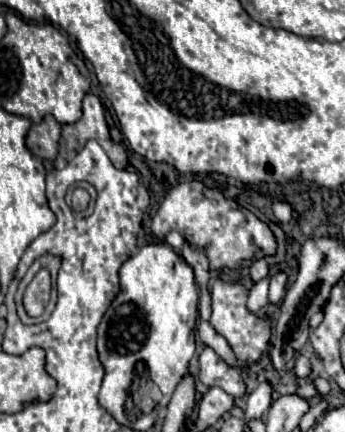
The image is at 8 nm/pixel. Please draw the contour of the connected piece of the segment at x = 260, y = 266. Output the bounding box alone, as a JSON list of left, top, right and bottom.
[249,259,267,283]

